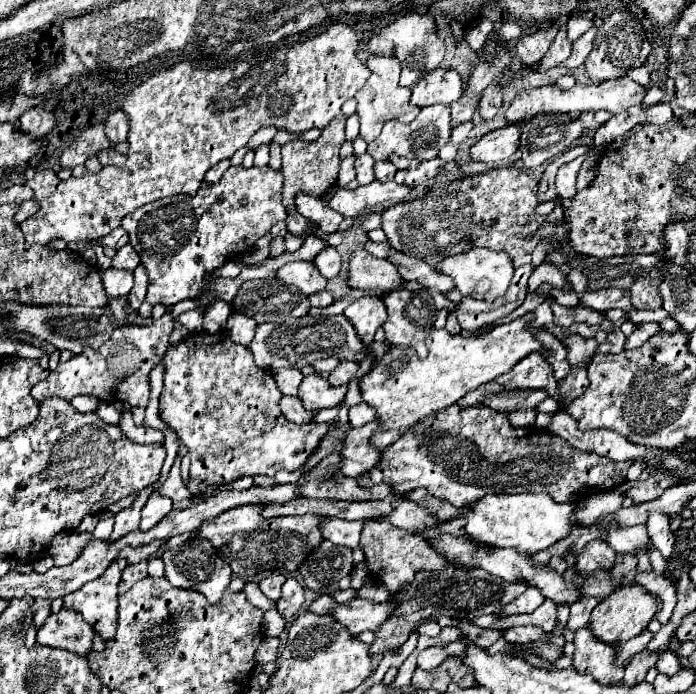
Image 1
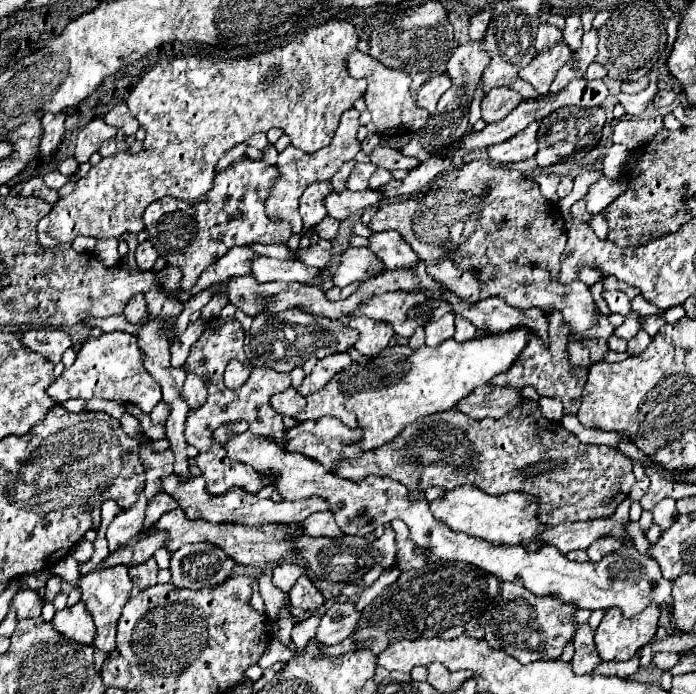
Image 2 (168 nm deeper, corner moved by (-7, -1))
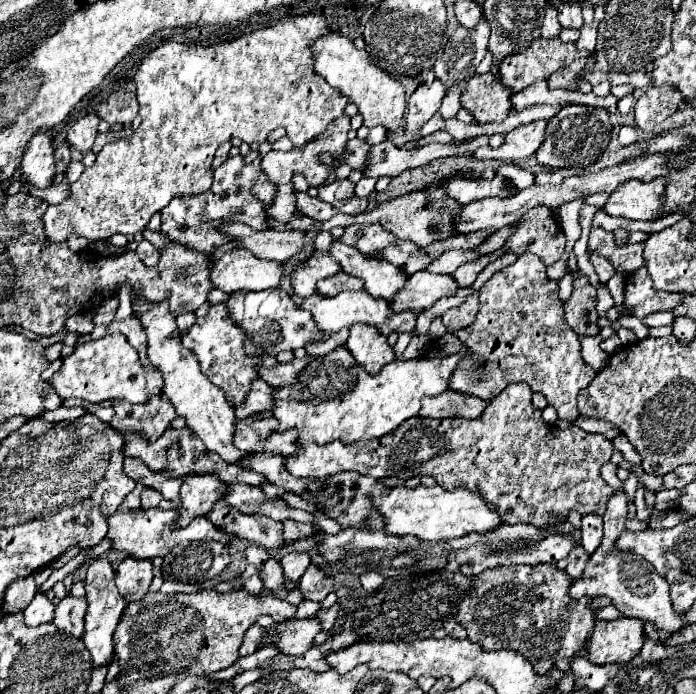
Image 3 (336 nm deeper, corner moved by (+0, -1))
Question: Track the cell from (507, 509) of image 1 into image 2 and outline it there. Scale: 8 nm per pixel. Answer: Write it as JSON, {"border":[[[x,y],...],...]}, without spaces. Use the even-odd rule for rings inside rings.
{"border":[[[465,484],[465,486],[457,486],[451,492],[445,492],[443,498],[433,500],[431,512],[439,522],[449,526],[453,532],[477,536],[477,538],[493,542],[493,544],[517,546],[525,540],[533,540],[533,536],[537,536],[537,532],[545,530],[545,526],[537,524],[537,518],[533,518],[533,504],[537,504],[537,500],[533,500],[529,496],[521,496],[517,492],[491,496],[473,484]]]}

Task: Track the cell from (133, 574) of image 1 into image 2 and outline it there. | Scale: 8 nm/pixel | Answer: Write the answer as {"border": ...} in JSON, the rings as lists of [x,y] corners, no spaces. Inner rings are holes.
{"border":[[[149,558],[143,564],[129,566],[129,576],[133,580],[133,592],[131,592],[131,596],[135,596],[135,594],[139,594],[139,592],[143,592],[143,590],[147,590],[151,586],[155,586],[157,584],[157,572],[159,572],[159,568],[157,568],[157,564],[155,564],[153,558]]]}

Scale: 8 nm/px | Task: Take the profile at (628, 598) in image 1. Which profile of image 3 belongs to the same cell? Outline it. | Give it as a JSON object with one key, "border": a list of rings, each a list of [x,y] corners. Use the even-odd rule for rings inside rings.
{"border":[[[634,618],[598,620],[588,646],[588,660],[594,664],[624,664],[632,660],[644,644],[644,622]]]}

